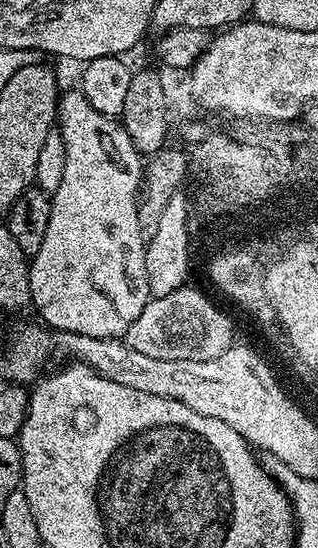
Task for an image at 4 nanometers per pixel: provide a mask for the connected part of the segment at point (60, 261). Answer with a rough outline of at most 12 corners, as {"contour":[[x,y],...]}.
{"contour":[[63,91],[64,178],[30,260],[43,325],[125,337],[152,298],[143,157]]}

